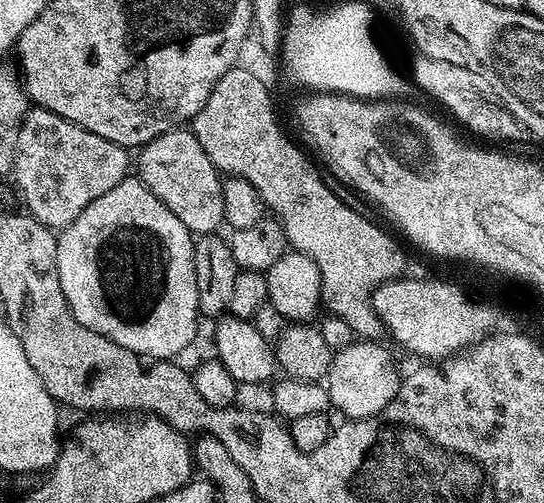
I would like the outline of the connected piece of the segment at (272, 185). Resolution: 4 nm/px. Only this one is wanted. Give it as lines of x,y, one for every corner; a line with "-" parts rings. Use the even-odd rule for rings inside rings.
244,65
233,67
227,73
223,73
223,77
219,77
215,89
211,89
211,97
207,97
203,109
199,109
199,113
192,119
191,130
193,136
197,138
199,145
203,145
203,153
207,153
207,157
211,157
211,161
217,166
218,172
224,173
229,177
245,179
256,189
262,204
264,204
268,210
270,207
270,209
274,211
270,212
279,220
283,233
289,242
289,247
294,251
303,253
307,257
311,257
311,261
315,261
315,265
319,269
319,277
321,278
321,301
324,310
328,312
328,314
339,317
339,321
347,321
347,325
351,325
354,336
360,337
365,341
376,340
378,338
377,334
382,334
383,324
381,320
377,318
377,313
373,308
373,290
381,283
388,281
388,279
396,279
406,274
405,255
401,252
400,245
397,244
383,228
376,227
376,225
369,220
369,217
366,217
364,214
349,209
347,205
343,205
342,201
339,201
339,198
335,197
334,193
331,193
331,190
327,189
326,185
323,185
323,182
320,180
320,170
318,170
317,167
313,168
312,161
281,132
281,127
277,124
277,115
273,112
272,103
273,99
269,96
269,91
265,88
264,81
261,80
255,72
248,71

